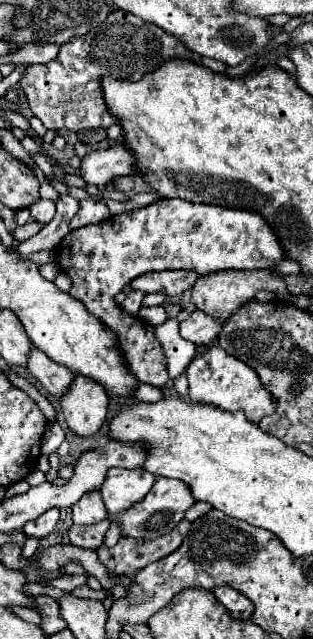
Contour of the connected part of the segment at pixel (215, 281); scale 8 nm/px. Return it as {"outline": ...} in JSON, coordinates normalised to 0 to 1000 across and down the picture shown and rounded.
{"outline":[[[722,421],[722,424],[684,424],[665,430],[639,430],[613,449],[613,471],[633,484],[658,487],[665,493],[690,493],[709,502],[722,502],[741,493],[741,487],[754,487],[754,480],[812,468],[831,455],[869,455],[869,459],[920,462],[907,440],[888,430],[875,430],[869,421],[812,421],[812,424]]]}

